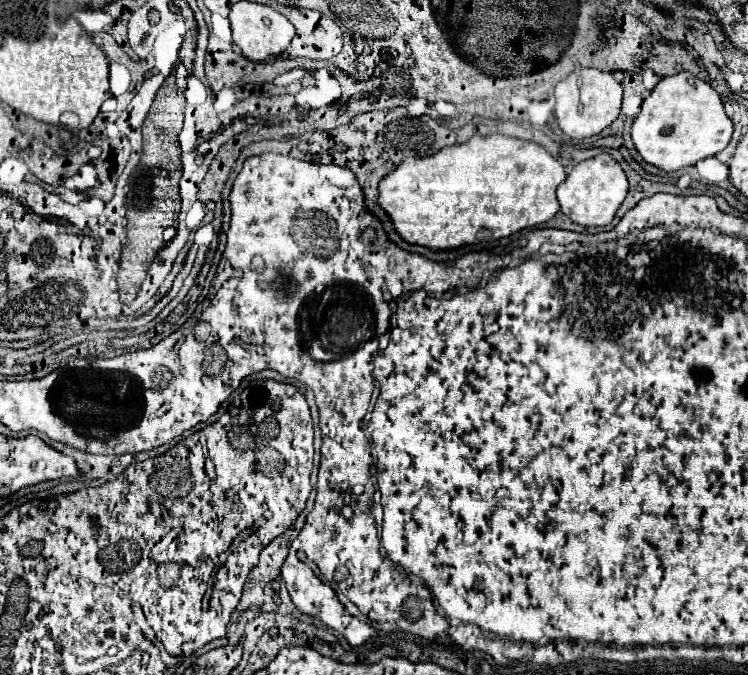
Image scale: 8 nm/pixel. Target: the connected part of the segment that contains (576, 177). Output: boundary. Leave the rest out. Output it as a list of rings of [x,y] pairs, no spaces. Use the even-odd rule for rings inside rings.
[[[600,153],[592,159],[578,163],[574,171],[568,175],[568,179],[558,187],[556,195],[560,201],[562,213],[568,215],[574,223],[584,227],[604,227],[612,223],[626,193],[628,193],[628,179],[620,163],[612,155]]]

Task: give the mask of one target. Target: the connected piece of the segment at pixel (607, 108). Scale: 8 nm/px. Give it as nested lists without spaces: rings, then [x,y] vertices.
[[[576,69],[564,81],[556,85],[554,115],[560,129],[572,139],[586,139],[606,129],[618,115],[622,103],[622,85],[600,69]]]

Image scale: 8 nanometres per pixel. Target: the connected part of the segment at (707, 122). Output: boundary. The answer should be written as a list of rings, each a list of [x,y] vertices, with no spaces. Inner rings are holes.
[[[684,71],[660,79],[644,99],[630,133],[644,161],[664,171],[678,171],[720,153],[732,137],[732,121],[724,111],[720,95],[706,81]]]

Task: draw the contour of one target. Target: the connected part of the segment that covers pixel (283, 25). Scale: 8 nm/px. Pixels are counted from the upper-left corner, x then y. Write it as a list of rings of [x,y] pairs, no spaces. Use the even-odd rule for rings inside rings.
[[[250,1],[234,3],[230,9],[230,23],[232,23],[234,43],[242,49],[242,53],[248,59],[254,59],[254,61],[264,61],[266,57],[278,57],[288,49],[294,37],[294,25],[272,7],[260,5],[260,3],[250,3]]]

